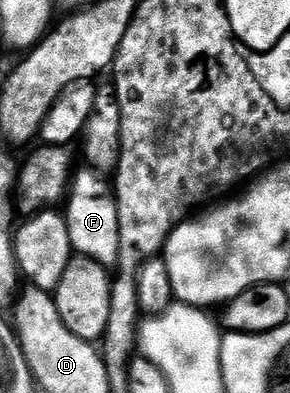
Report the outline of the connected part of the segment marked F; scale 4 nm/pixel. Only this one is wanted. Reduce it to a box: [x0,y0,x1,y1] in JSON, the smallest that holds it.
[65,170,125,270]

